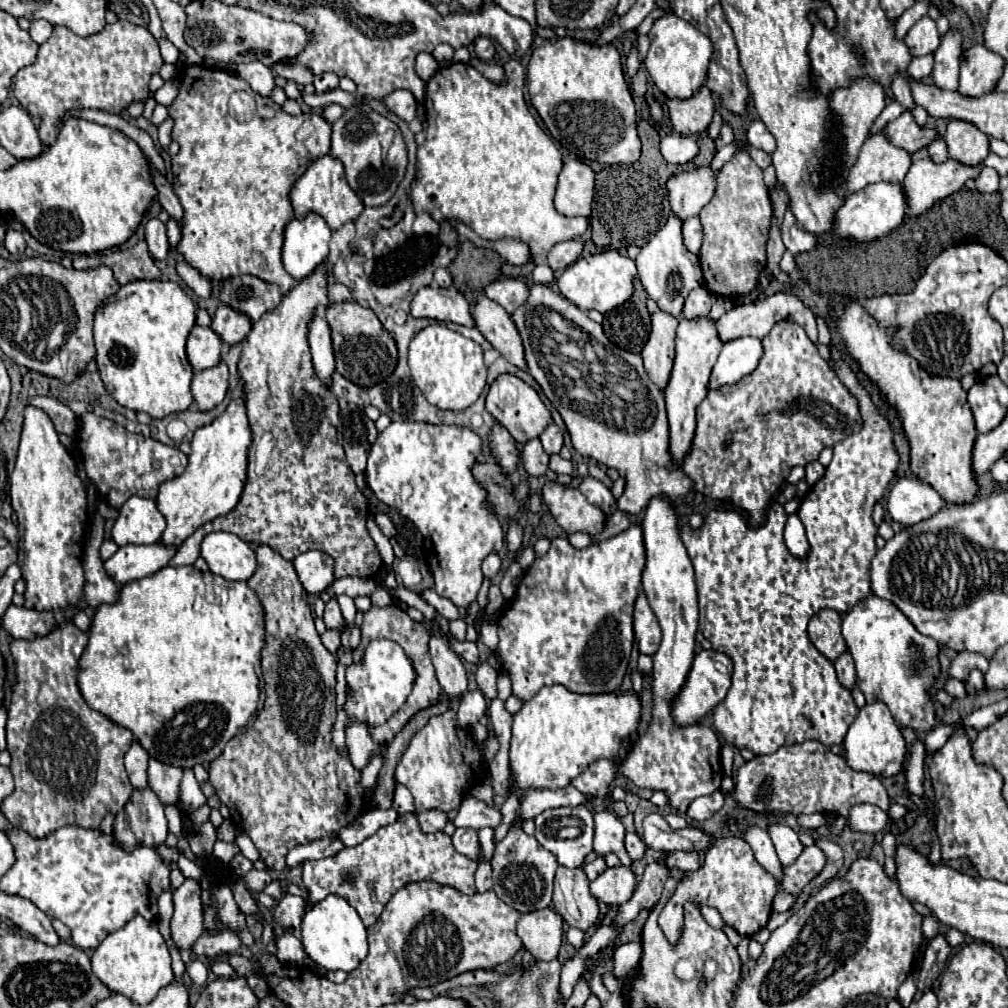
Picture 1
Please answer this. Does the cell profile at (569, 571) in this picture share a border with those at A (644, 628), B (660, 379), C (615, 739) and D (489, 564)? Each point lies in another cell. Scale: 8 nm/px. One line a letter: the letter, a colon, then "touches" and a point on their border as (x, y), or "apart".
A: touches (632, 620)
B: apart
C: touches (571, 690)
D: apart

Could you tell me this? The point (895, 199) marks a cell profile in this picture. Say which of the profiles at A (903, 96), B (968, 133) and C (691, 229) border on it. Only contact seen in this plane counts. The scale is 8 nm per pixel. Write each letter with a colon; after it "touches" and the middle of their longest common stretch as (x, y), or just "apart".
A: apart
B: apart
C: apart

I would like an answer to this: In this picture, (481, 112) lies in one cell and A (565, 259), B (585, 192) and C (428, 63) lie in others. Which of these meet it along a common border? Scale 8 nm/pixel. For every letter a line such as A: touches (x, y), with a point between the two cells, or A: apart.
A: touches (561, 242)
B: touches (554, 197)
C: touches (433, 74)

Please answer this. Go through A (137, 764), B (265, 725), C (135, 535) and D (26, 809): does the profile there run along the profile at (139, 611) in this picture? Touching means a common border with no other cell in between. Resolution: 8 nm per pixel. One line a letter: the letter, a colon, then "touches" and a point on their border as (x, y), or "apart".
A: touches (142, 746)
B: touches (265, 633)
C: apart
D: touches (86, 701)

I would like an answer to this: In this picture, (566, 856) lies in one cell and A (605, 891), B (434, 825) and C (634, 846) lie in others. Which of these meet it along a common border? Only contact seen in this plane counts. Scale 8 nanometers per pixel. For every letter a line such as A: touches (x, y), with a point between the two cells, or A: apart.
A: apart
B: apart
C: apart

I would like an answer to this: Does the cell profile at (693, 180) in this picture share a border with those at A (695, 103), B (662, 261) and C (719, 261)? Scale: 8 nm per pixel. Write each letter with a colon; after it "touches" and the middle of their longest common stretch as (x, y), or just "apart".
A: apart
B: touches (676, 215)
C: touches (712, 195)

